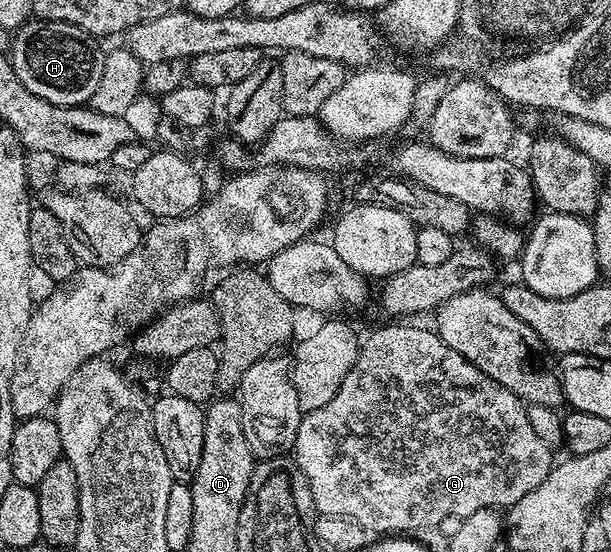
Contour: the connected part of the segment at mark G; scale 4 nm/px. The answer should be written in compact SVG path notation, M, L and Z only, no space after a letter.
M389 323L382 329L377 329L369 338L364 338L360 346L357 361L347 371L347 379L335 391L336 397L358 397L361 402L358 405L329 405L319 407L319 411L311 411L302 416L299 423L299 435L295 435L291 456L296 461L299 471L309 484L309 490L313 496L313 508L318 514L339 515L343 519L351 519L359 523L359 527L366 529L370 535L413 535L417 528L437 527L441 519L448 517L466 517L480 509L504 510L513 505L527 491L535 491L543 479L547 479L549 470L555 464L555 457L552 457L550 446L535 435L531 423L527 423L527 408L520 399L507 387L495 383L479 367L475 367L459 351L451 351L447 343L432 328L420 329L413 323Z

